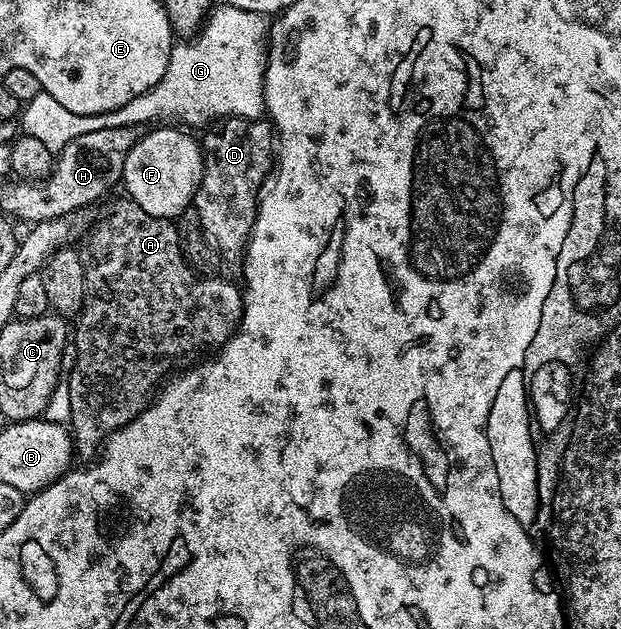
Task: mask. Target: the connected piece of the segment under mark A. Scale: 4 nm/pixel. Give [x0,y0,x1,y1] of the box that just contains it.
[64,199,242,435]

